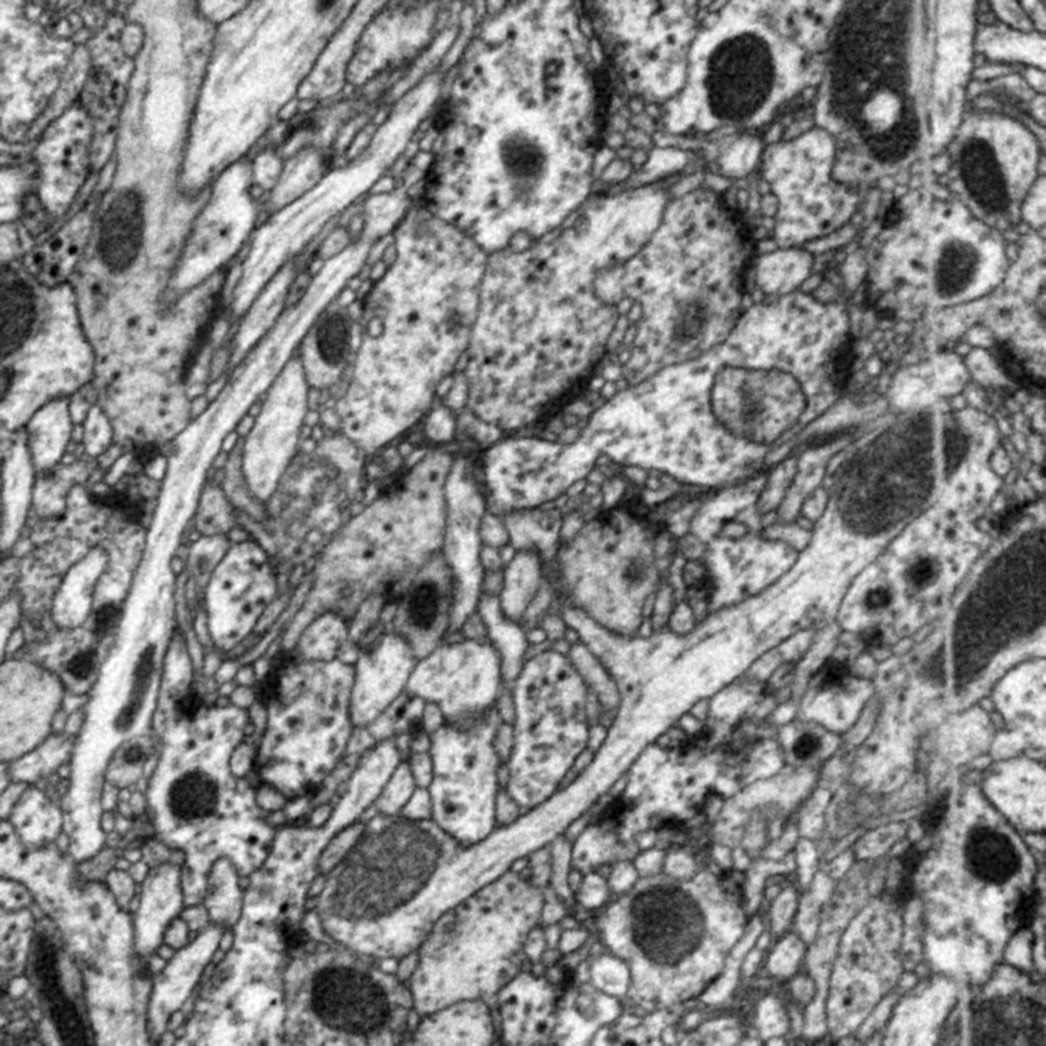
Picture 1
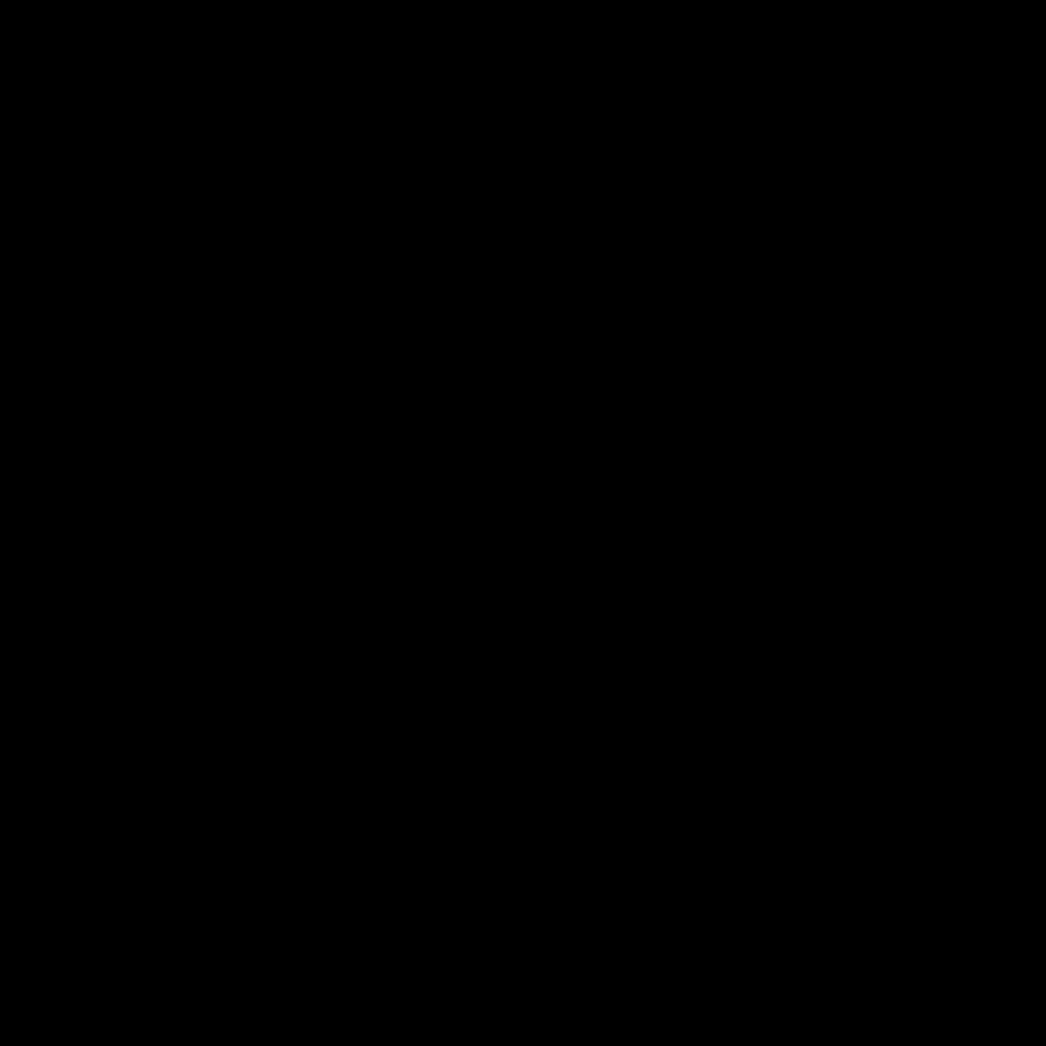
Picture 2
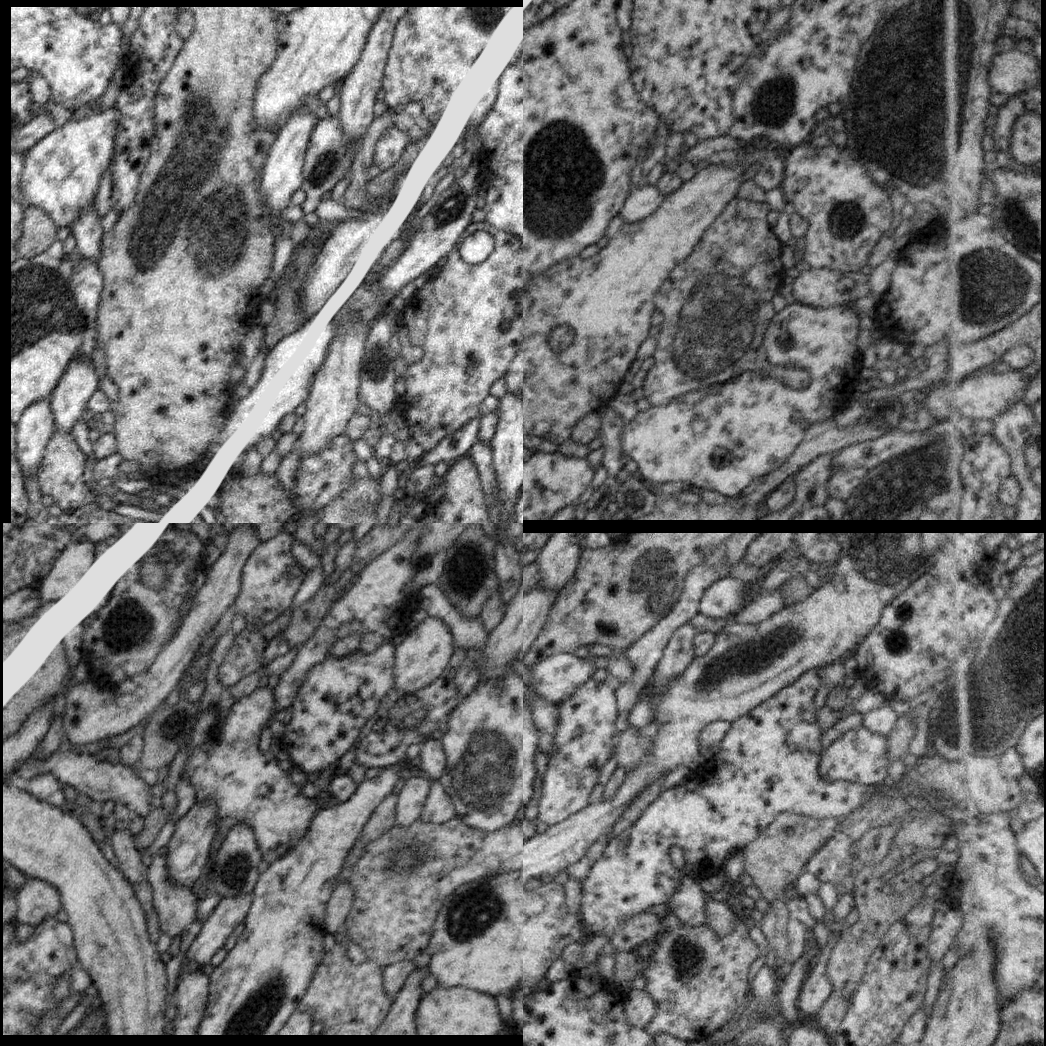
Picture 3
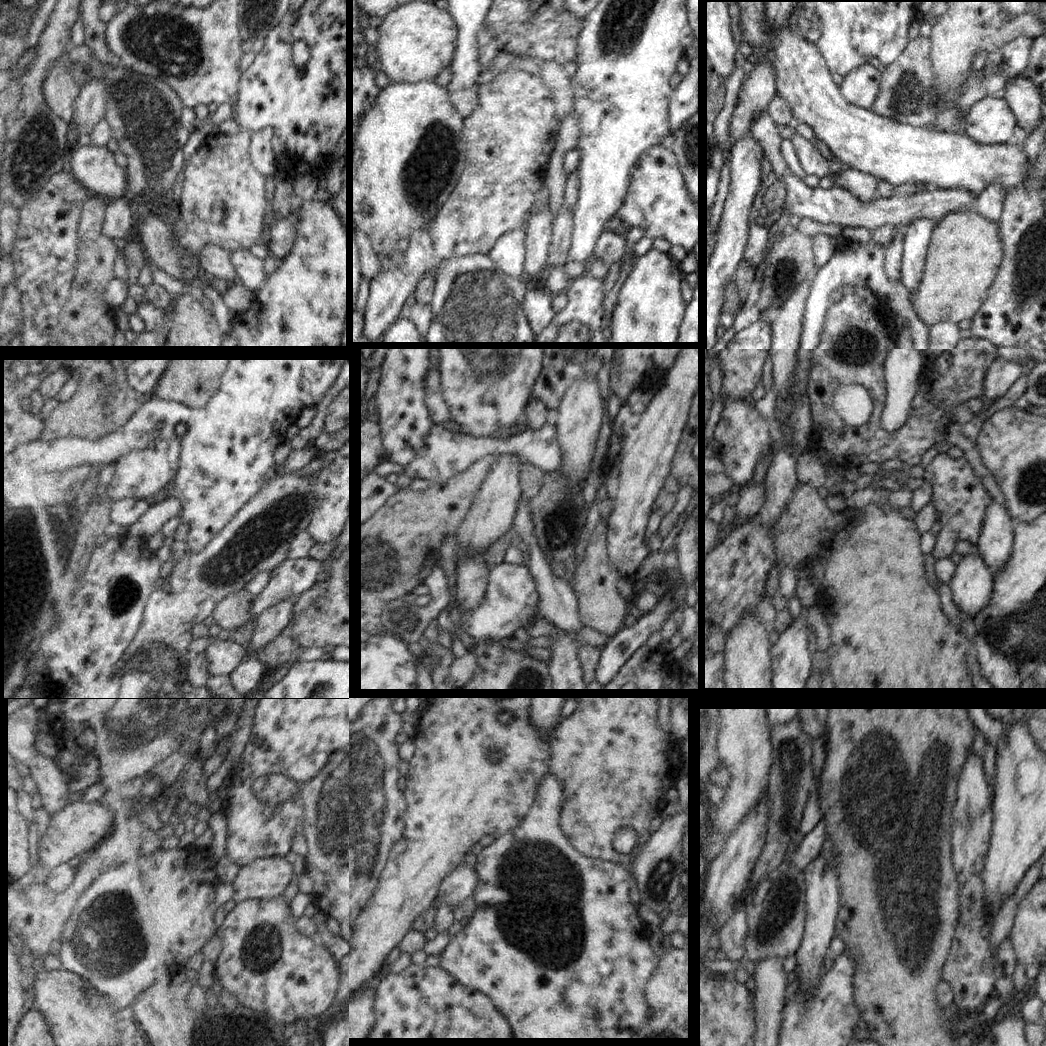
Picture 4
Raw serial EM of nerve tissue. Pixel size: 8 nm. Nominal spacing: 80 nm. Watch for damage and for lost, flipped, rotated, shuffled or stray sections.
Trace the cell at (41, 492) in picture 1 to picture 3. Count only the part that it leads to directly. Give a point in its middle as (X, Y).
(62, 477)

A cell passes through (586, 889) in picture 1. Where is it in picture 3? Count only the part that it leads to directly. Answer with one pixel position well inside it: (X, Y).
(642, 928)

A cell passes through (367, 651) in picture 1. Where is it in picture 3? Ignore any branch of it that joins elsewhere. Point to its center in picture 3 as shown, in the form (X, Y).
(426, 653)

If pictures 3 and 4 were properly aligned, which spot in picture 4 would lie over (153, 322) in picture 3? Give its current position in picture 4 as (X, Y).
(919, 654)

